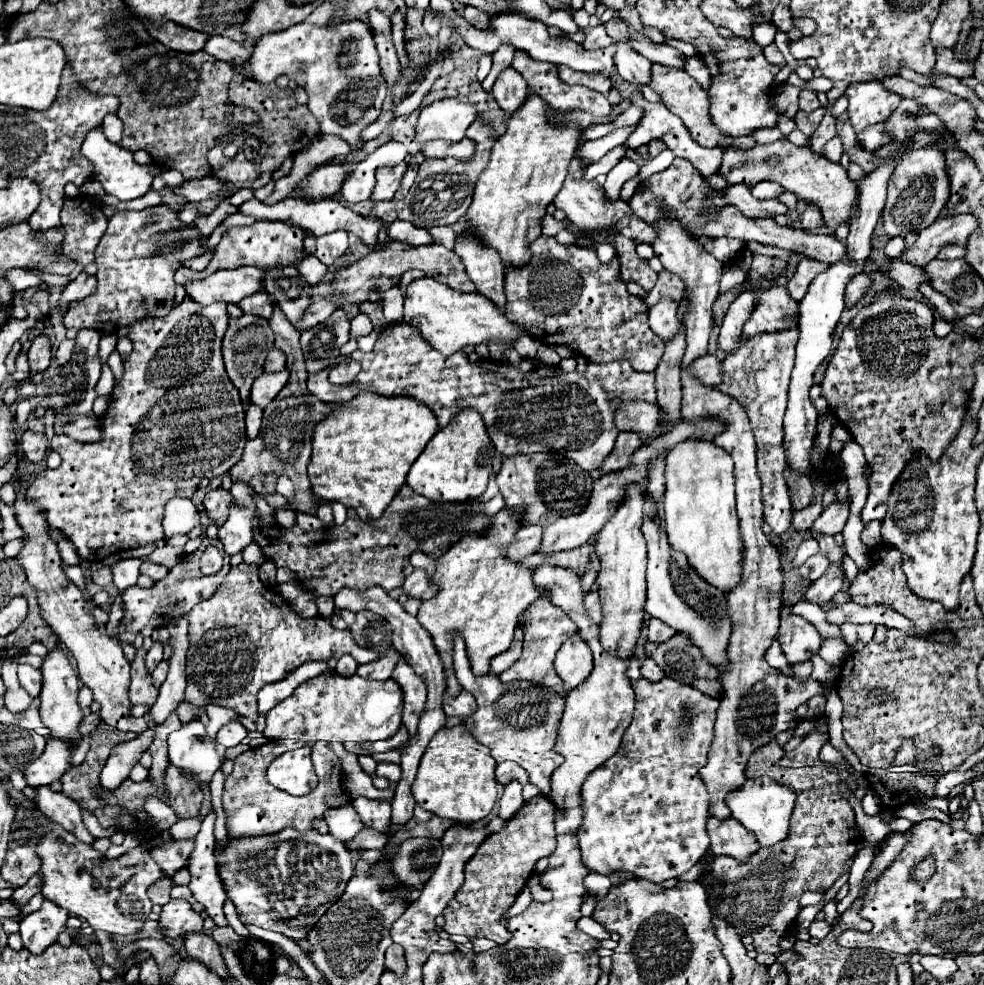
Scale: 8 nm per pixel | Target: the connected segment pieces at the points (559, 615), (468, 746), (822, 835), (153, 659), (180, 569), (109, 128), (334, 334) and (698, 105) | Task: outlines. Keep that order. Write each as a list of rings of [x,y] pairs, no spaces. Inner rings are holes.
[[[550,593],[548,595],[542,595],[526,611],[526,619],[524,619],[524,651],[522,651],[522,657],[512,667],[508,667],[504,673],[498,675],[500,681],[502,683],[510,683],[510,681],[522,679],[522,681],[530,681],[534,685],[540,685],[544,689],[554,689],[560,697],[566,697],[564,681],[554,671],[554,655],[560,649],[560,645],[566,639],[570,639],[576,631],[578,631],[576,623],[564,611],[560,611],[560,607],[552,605]]]
[[[464,725],[450,729],[440,729],[420,761],[418,775],[412,783],[412,795],[416,803],[444,819],[458,823],[474,823],[484,819],[496,803],[496,761],[490,757],[490,751],[476,743]]]
[[[774,741],[766,743],[764,747],[760,747],[746,765],[746,777],[748,779],[756,779],[758,775],[764,777],[772,777],[778,785],[790,787],[796,791],[798,795],[798,805],[794,807],[792,819],[790,819],[790,835],[768,847],[768,849],[758,849],[754,855],[750,855],[746,861],[738,861],[734,857],[728,855],[720,855],[714,857],[712,861],[712,869],[708,871],[708,875],[700,881],[706,889],[710,883],[722,883],[724,891],[720,897],[712,897],[708,899],[708,905],[712,909],[712,913],[724,921],[728,921],[732,927],[736,927],[740,937],[752,937],[752,945],[756,953],[772,953],[778,955],[780,953],[780,939],[794,933],[796,929],[796,917],[800,913],[800,897],[808,891],[826,891],[834,885],[834,881],[840,877],[846,859],[850,859],[864,843],[862,833],[856,827],[854,821],[854,809],[852,805],[842,799],[838,795],[838,771],[828,771],[832,767],[828,765],[812,765],[812,767],[798,767],[798,769],[788,769],[788,767],[776,767],[776,759],[784,757],[784,749],[778,747]]]
[[[154,641],[154,645],[150,647],[148,655],[146,655],[146,665],[148,665],[148,671],[152,673],[154,667],[162,661],[162,653],[164,653],[164,643],[162,641]]]
[[[208,537],[204,538],[198,550],[186,555],[176,567],[172,567],[168,571],[168,575],[162,581],[154,583],[150,589],[142,589],[142,587],[134,585],[134,587],[128,587],[122,593],[122,601],[124,601],[124,619],[122,619],[122,633],[120,633],[122,641],[133,643],[135,640],[134,635],[140,633],[142,627],[146,627],[146,625],[152,625],[152,627],[168,625],[170,619],[186,615],[196,603],[200,603],[202,599],[208,599],[218,589],[218,585],[222,583],[222,579],[226,577],[226,573],[229,573],[231,568],[229,555],[225,553],[224,564],[220,573],[210,575],[210,577],[200,573],[201,555],[208,545],[216,545],[214,543]]]
[[[107,114],[104,117],[104,133],[112,143],[119,143],[123,135],[123,123],[116,114]]]
[[[336,309],[324,323],[302,331],[300,345],[306,355],[308,373],[334,365],[340,347],[350,339],[350,319],[344,309]]]
[[[654,63],[652,65],[652,77],[650,77],[650,83],[648,87],[658,93],[660,101],[666,105],[666,109],[674,115],[678,115],[682,119],[682,123],[688,127],[690,135],[694,137],[694,141],[698,141],[700,145],[724,145],[720,143],[720,137],[722,137],[722,131],[716,129],[716,125],[712,123],[710,119],[710,113],[708,113],[708,107],[710,107],[710,101],[708,101],[708,93],[682,69],[672,69],[672,67],[666,67],[666,65],[658,65]]]

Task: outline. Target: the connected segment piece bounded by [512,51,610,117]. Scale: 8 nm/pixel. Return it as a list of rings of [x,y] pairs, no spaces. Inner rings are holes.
[[[516,51],[514,53],[514,61],[512,61],[512,67],[526,79],[528,87],[538,95],[542,97],[552,109],[556,111],[572,111],[572,109],[584,109],[584,111],[590,111],[594,113],[596,117],[606,117],[610,115],[610,103],[608,103],[608,97],[598,93],[598,91],[592,91],[588,87],[582,87],[582,85],[566,85],[564,81],[560,81],[558,77],[558,65],[554,63],[540,63],[540,61],[534,61],[530,59],[530,55],[526,51]]]

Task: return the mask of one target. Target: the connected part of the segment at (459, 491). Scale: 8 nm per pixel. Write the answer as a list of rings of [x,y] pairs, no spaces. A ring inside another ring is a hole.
[[[472,409],[460,411],[460,415],[444,429],[440,429],[422,455],[414,461],[406,483],[430,501],[450,501],[460,503],[468,499],[476,499],[488,487],[488,479],[492,473],[492,457],[490,457],[492,441],[488,439],[484,421]]]

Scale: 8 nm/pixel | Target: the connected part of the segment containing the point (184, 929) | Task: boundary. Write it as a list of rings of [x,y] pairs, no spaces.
[[[172,899],[162,907],[158,925],[164,929],[166,937],[176,939],[190,931],[202,931],[202,917],[186,899]]]

